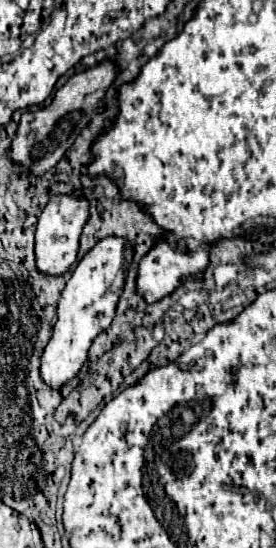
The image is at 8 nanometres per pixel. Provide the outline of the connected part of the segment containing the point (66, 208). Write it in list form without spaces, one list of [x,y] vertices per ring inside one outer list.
[[[69,193],[69,195],[53,195],[45,205],[37,233],[35,233],[35,255],[37,255],[37,269],[49,275],[65,273],[77,259],[79,251],[79,237],[83,227],[89,221],[89,201],[83,193]]]

